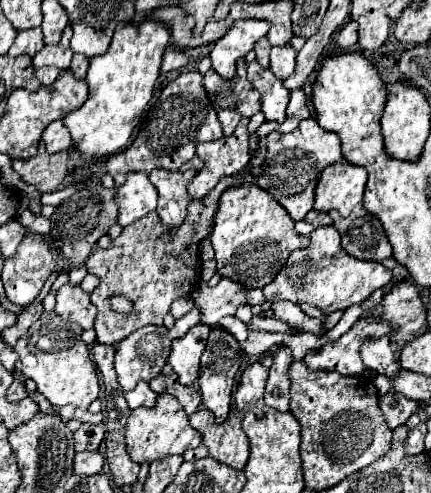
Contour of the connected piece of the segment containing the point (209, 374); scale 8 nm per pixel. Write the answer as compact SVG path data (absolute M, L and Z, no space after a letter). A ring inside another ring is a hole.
M212 329L204 355L202 355L202 365L200 365L200 395L202 395L202 405L214 415L216 423L224 423L228 413L230 413L230 401L232 401L232 389L234 389L234 377L240 369L244 351L240 349L238 341L226 333L224 329Z

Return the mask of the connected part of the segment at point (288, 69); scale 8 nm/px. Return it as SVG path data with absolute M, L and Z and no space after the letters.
M292 45L272 47L270 51L270 69L278 79L286 79L294 73L296 67L296 49Z

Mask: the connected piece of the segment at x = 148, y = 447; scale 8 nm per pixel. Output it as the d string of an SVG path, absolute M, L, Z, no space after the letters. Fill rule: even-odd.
M168 393L158 395L154 407L138 407L130 413L126 425L126 449L136 463L152 463L168 455L182 455L188 449L196 449L202 443L202 437L188 423L188 415L182 405Z

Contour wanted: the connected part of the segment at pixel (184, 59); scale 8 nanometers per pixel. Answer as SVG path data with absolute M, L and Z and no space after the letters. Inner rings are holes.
M168 47L164 53L164 61L162 61L162 73L166 71L174 71L174 69L182 69L188 63L188 55L182 49L176 47Z

